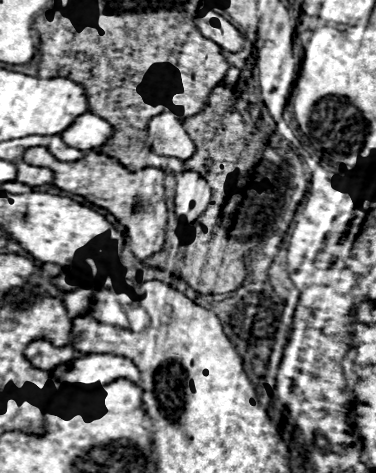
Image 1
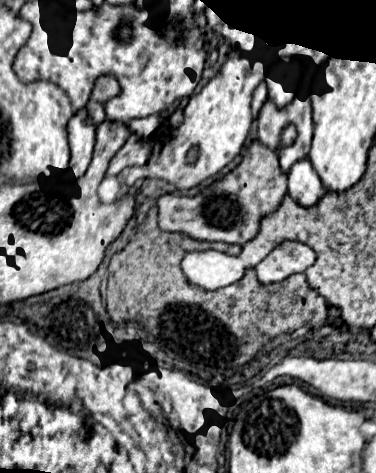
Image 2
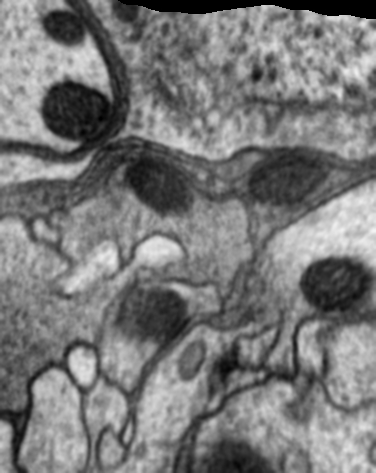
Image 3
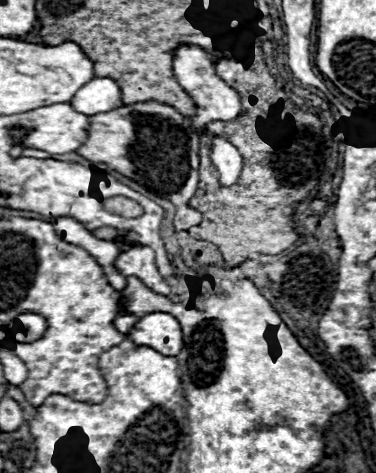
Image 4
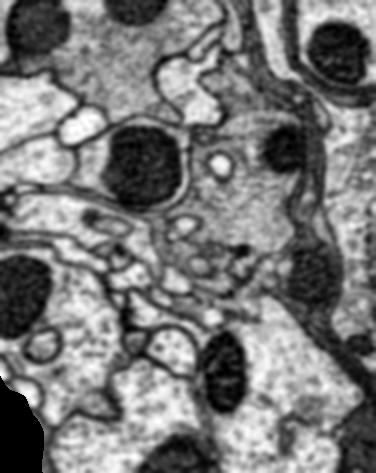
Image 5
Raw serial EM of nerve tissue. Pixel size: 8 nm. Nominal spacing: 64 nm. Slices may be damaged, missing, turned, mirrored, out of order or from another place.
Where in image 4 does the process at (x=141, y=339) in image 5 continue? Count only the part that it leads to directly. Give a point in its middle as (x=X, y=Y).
(x=126, y=323)

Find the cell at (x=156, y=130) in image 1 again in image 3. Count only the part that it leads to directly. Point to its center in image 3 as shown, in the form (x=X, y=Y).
(x=102, y=260)

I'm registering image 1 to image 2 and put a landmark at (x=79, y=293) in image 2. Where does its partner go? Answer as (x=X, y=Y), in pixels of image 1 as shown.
(x=230, y=322)

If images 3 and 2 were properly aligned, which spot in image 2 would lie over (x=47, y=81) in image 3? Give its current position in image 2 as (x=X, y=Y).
(x=288, y=462)

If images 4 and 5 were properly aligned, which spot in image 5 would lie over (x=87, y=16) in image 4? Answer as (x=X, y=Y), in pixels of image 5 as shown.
(x=67, y=45)

